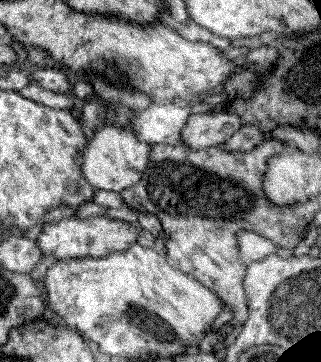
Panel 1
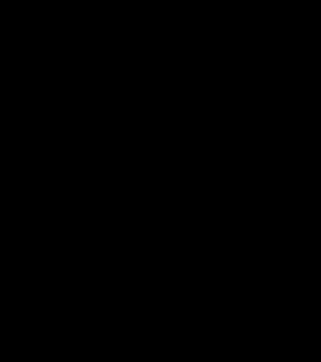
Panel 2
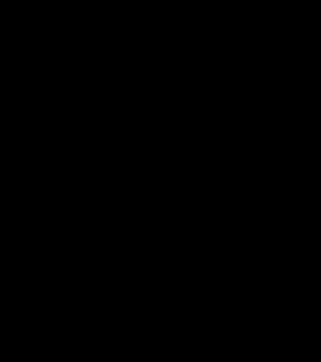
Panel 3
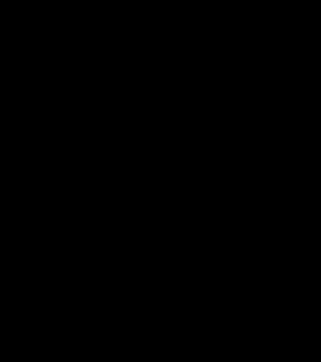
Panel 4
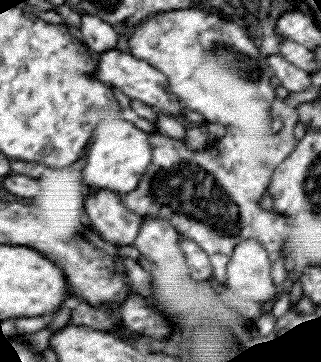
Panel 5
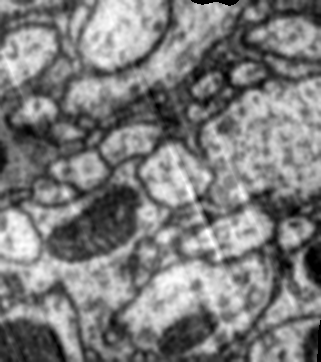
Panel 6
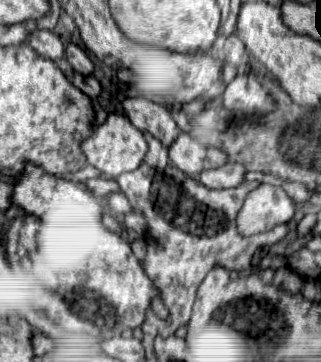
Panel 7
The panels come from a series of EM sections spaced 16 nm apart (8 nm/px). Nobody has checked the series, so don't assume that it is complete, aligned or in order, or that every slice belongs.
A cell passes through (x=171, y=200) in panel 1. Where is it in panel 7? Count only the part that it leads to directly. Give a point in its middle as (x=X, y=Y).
(x=191, y=228)

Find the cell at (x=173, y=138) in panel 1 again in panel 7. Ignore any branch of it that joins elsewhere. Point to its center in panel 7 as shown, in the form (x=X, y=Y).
(x=146, y=116)

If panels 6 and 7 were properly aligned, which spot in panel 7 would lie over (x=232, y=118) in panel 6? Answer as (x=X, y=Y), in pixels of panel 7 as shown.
(x=62, y=91)

